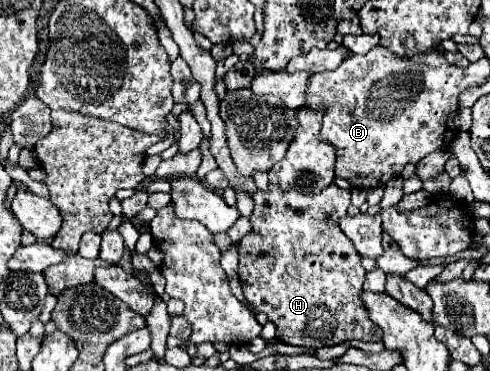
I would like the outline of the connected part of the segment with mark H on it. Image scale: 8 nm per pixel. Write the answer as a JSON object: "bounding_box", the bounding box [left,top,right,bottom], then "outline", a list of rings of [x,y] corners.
{"bounding_box":[238,183,382,349],"outline":[[[270,183],[268,191],[258,189],[254,193],[254,203],[254,213],[250,215],[252,231],[238,243],[238,275],[246,301],[258,311],[264,311],[276,325],[276,339],[288,345],[314,349],[340,345],[352,339],[382,341],[382,329],[368,319],[360,301],[366,273],[360,265],[360,255],[338,225],[350,205],[350,191],[330,183],[318,195],[302,195],[298,191],[282,191],[278,185]]]}

